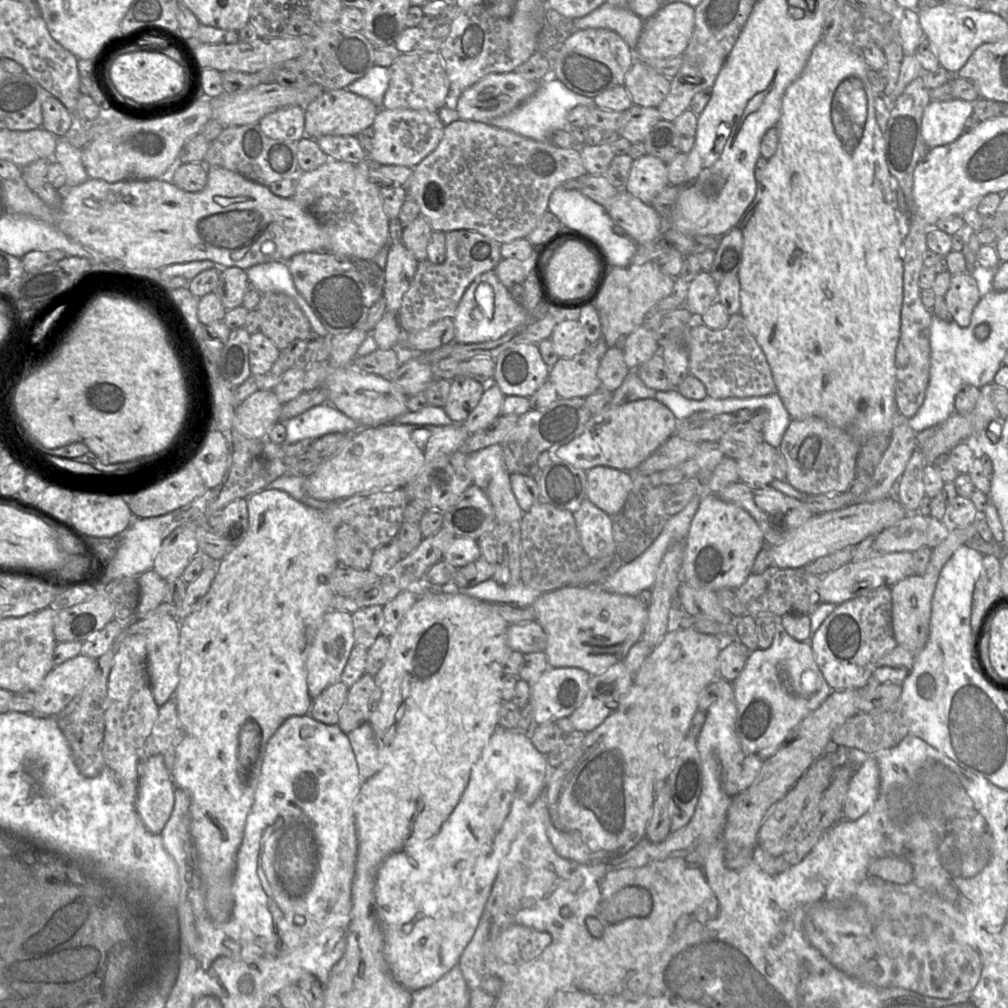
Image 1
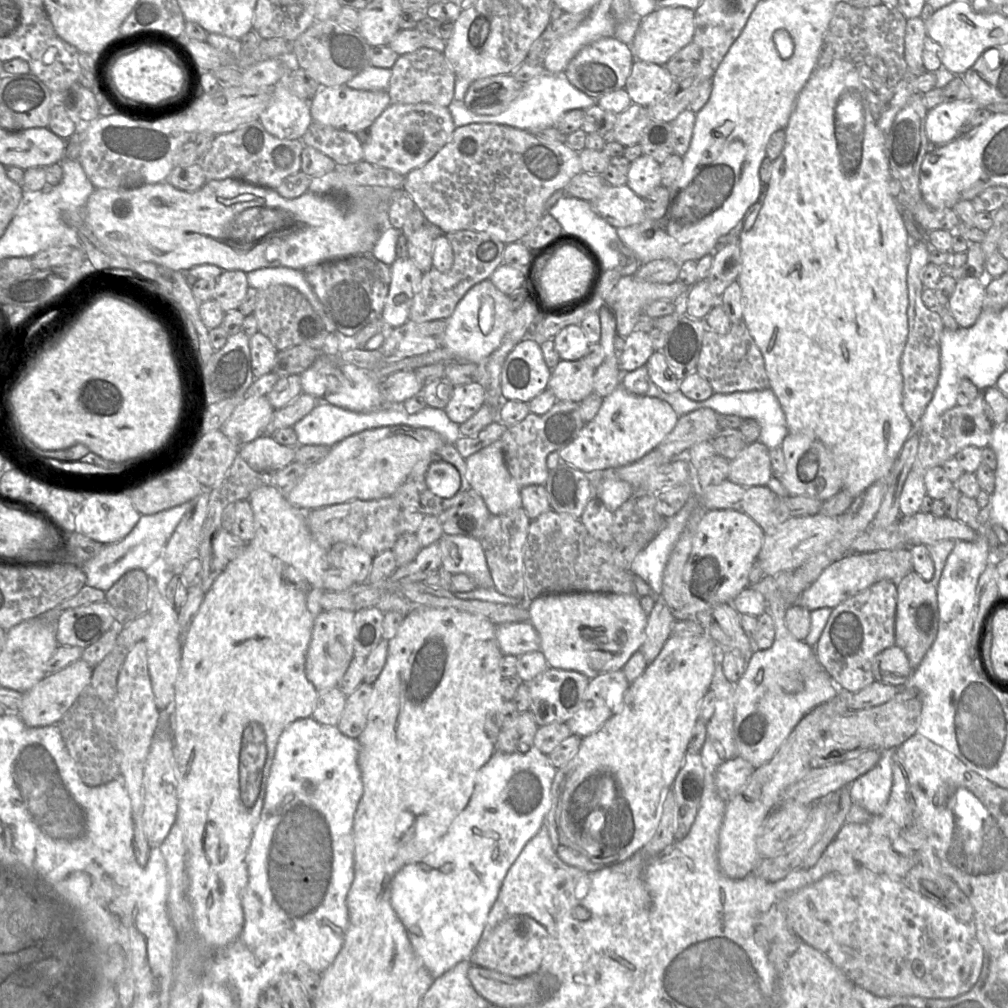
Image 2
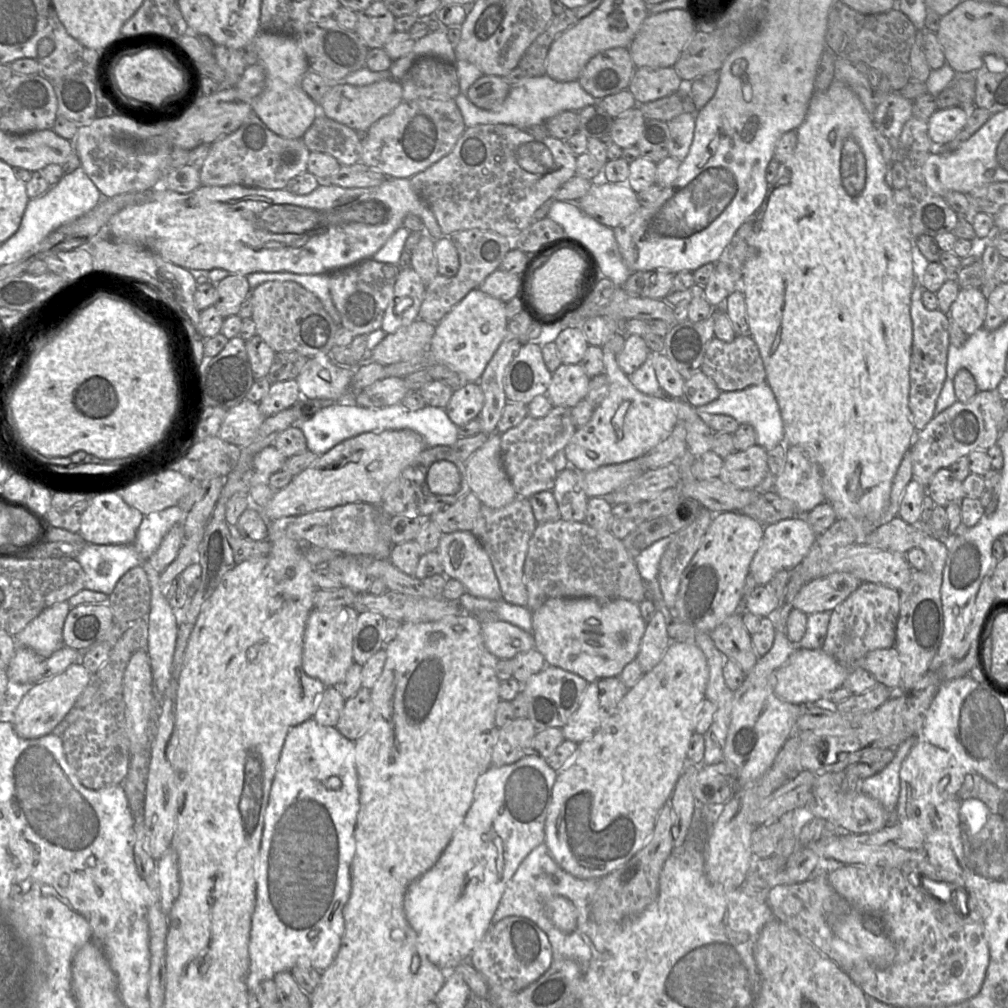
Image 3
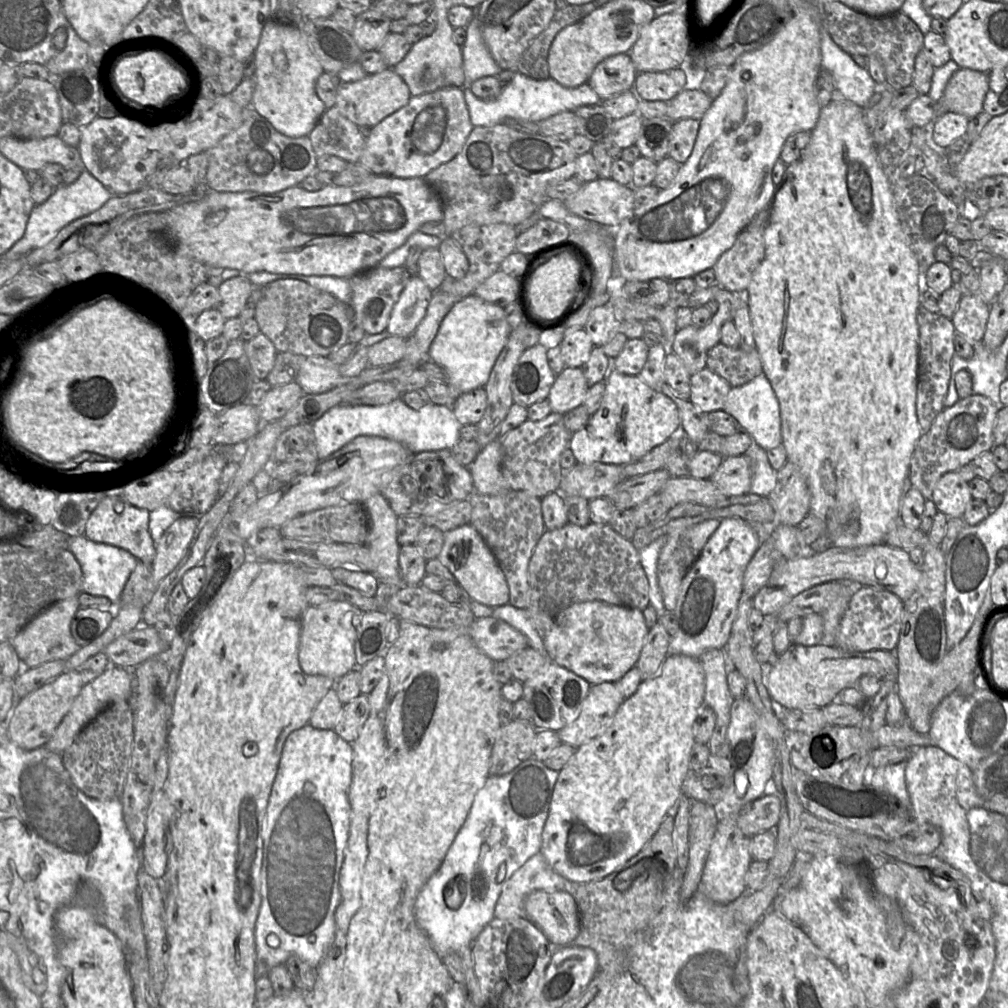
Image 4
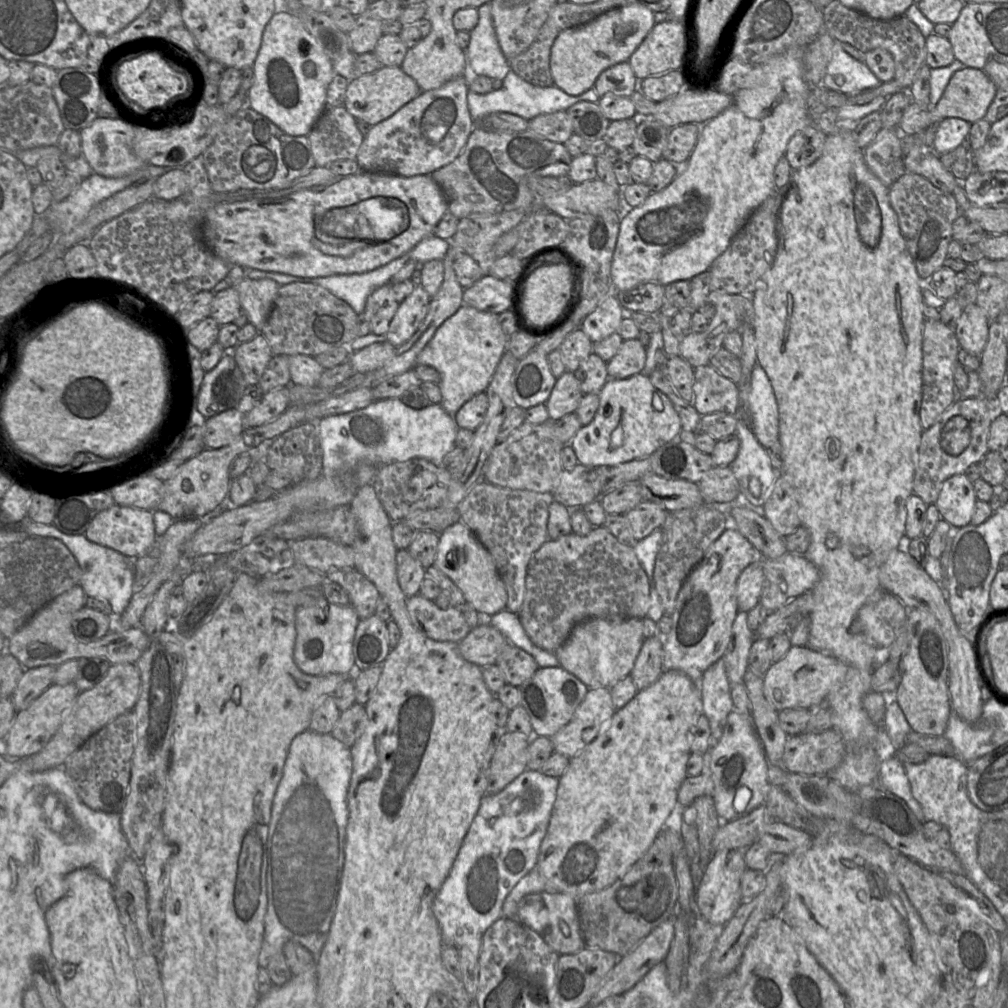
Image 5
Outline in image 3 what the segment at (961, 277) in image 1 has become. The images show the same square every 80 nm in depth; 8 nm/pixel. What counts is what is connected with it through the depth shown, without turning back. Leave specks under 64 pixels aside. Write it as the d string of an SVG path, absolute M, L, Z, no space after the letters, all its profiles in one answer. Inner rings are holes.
M961 288L948 315L967 335L971 335L983 327L986 307L987 290L983 288Z

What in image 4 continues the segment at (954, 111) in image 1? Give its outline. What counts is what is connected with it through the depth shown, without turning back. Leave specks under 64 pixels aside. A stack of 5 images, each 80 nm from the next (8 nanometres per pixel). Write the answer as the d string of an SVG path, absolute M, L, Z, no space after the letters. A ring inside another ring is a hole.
M945 112L929 125L929 137L938 148L946 148L966 134L969 118Z

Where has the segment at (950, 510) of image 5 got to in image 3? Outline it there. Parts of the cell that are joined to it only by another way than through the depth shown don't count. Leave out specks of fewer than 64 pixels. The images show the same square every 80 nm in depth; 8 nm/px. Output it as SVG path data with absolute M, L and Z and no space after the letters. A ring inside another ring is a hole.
M941 468L934 474L926 487L926 492L935 505L943 507L952 502L960 503L966 496L962 482L948 468Z

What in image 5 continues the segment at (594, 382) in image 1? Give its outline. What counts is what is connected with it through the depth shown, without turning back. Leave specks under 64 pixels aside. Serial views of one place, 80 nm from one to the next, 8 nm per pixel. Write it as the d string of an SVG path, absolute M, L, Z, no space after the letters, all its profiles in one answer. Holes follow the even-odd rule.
M566 371L557 379L545 403L550 420L559 420L567 414L575 413L583 396L574 372Z

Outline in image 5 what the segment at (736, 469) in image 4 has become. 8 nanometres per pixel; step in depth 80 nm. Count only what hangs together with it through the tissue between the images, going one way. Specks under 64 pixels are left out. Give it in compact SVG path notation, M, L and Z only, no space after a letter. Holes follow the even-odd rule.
M713 467L697 483L705 503L729 503L741 499L740 487L730 467Z

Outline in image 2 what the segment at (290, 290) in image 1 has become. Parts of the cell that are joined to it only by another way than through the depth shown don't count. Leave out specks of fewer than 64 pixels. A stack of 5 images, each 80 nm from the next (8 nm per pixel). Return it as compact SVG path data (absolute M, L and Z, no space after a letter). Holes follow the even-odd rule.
M289 267L259 268L247 272L247 281L249 287L257 290L262 290L272 285L288 285L297 289L307 298L314 311L322 317L329 334L333 332L333 323L326 316L323 306L308 283L303 270Z

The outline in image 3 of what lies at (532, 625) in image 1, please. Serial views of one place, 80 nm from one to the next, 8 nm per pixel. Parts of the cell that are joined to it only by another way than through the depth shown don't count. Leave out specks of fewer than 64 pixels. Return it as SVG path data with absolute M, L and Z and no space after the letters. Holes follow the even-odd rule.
M497 618L482 620L481 632L486 649L499 660L512 659L535 648L532 633Z

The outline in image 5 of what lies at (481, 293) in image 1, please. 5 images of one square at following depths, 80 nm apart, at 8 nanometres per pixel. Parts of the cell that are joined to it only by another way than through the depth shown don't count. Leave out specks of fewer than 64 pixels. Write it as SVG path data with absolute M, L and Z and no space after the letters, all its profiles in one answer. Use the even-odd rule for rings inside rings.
M463 304L438 328L418 354L416 365L431 366L440 373L440 405L454 416L473 396L486 392L502 356L507 351L508 341L509 337L502 330L497 314Z

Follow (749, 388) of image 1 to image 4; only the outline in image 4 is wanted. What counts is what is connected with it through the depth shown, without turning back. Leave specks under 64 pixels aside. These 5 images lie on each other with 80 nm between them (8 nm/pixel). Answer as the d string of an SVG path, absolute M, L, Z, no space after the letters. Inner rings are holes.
M721 342L708 351L706 368L719 375L731 387L742 386L763 373L756 348L746 351L732 348Z

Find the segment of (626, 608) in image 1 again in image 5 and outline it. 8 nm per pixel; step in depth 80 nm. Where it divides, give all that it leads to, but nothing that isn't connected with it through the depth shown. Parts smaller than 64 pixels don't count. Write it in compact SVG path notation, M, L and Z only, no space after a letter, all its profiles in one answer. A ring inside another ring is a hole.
M590 618L573 627L555 655L559 666L576 676L589 689L610 688L630 675L643 641L643 619Z

